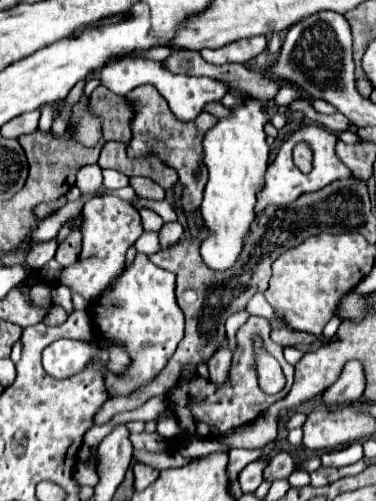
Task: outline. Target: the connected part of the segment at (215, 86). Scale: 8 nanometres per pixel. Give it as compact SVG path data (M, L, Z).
M129 58L129 60L119 60L117 64L109 64L109 68L101 70L99 80L103 86L107 86L115 94L127 94L141 84L151 84L169 102L169 108L179 120L193 120L207 102L221 100L227 94L227 86L219 80L197 78L197 76L187 76L187 74L173 74L171 70L165 68L163 62L155 62L149 58Z

